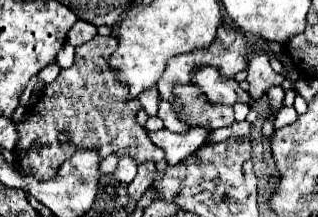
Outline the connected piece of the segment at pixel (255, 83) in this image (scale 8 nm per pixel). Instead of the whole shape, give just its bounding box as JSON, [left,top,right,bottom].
[246,52,280,100]

